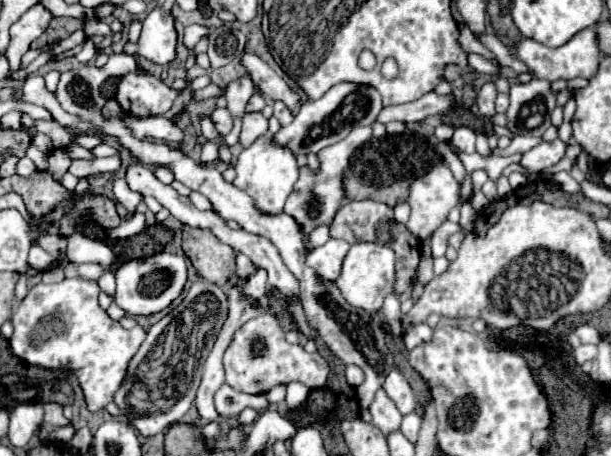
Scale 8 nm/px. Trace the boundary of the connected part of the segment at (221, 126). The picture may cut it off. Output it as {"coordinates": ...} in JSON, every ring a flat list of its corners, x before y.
{"coordinates":[[215,109,213,115,211,115,211,121,215,123,221,137,225,137,233,129,233,117,231,117,231,113,227,109]]}

